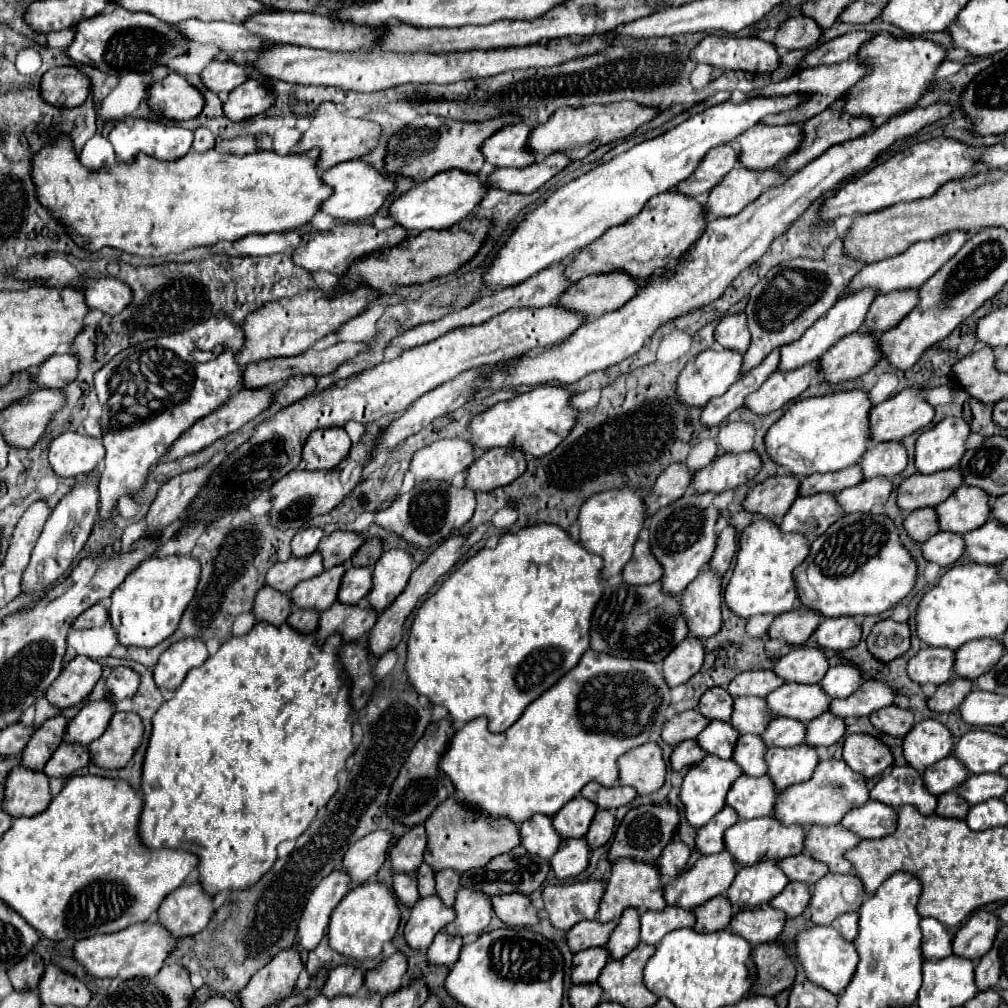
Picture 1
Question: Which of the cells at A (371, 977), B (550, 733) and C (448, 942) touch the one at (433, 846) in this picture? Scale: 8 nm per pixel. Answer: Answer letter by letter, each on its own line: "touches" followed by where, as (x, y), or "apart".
A: apart
B: touches (484, 812)
C: apart

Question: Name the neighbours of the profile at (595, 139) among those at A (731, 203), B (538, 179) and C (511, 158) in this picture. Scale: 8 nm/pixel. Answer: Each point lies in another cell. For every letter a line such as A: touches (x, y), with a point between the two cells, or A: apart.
A: apart
B: touches (559, 151)
C: touches (529, 146)

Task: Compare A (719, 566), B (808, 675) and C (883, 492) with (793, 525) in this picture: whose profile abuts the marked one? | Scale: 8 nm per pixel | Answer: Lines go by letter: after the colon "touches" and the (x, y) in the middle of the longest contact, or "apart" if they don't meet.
A: apart
B: apart
C: touches (838, 505)

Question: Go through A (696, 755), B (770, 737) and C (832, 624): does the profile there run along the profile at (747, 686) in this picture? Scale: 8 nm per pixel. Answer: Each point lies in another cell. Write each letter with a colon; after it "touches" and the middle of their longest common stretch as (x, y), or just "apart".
A: apart
B: apart
C: apart

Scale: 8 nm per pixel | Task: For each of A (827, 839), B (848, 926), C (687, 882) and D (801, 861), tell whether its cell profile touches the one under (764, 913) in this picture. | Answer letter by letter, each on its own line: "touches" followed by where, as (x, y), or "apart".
A: apart
B: apart
C: apart
D: apart

